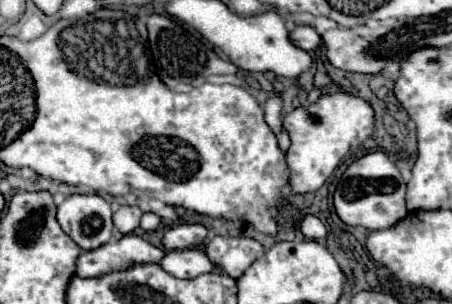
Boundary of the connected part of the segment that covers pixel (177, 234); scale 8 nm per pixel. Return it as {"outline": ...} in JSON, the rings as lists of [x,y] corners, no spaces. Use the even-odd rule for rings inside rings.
{"outline":[[[177,225],[165,233],[163,245],[165,249],[187,249],[189,245],[201,245],[205,239],[207,229],[203,225]]]}

